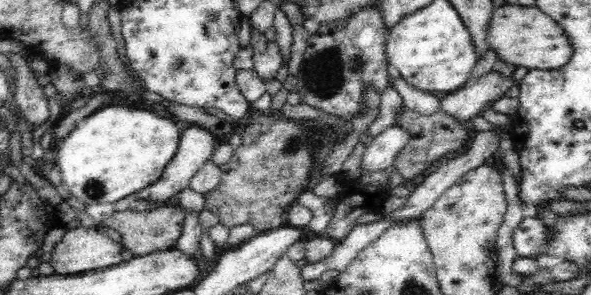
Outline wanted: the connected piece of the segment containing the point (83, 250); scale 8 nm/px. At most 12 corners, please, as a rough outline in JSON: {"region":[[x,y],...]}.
{"region":[[95,228],[66,230],[50,263],[61,276],[123,262],[123,245]]}

